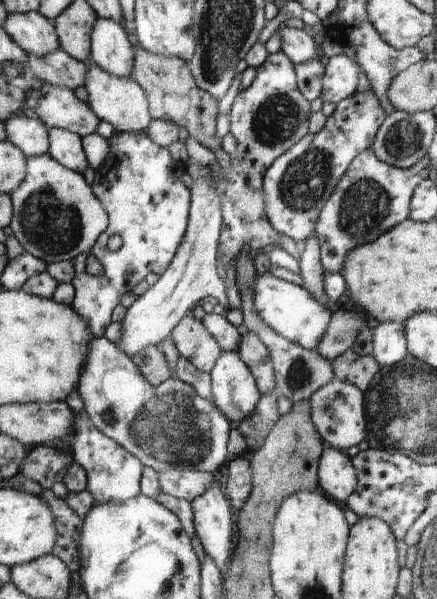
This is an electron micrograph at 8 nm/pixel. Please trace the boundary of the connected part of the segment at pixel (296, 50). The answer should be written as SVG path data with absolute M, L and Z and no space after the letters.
M278 28L276 32L282 37L281 50L295 63L305 63L318 60L318 50L314 45L314 38L303 29Z

